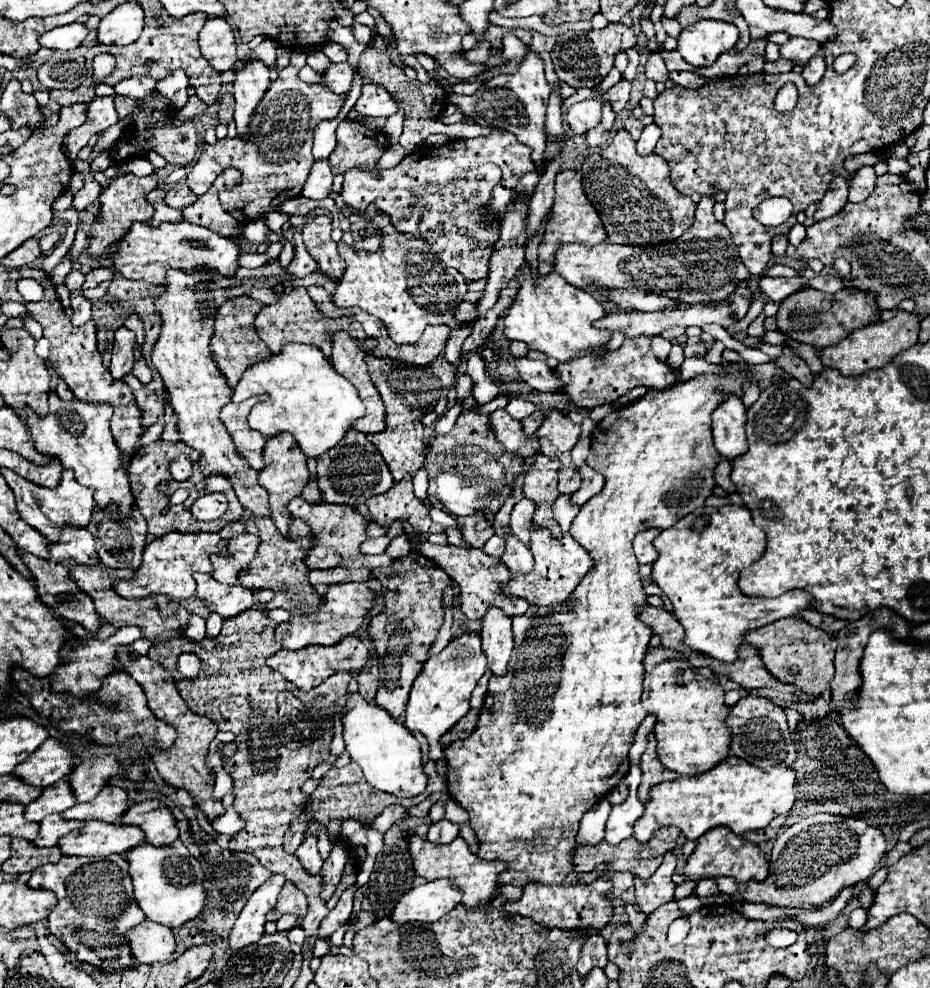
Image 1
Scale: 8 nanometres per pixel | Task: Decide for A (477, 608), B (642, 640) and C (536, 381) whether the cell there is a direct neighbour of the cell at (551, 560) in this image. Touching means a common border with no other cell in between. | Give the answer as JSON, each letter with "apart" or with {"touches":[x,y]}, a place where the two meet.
{"A":{"touches":[507,585]},"B":{"touches":[588,571]},"C":"apart"}

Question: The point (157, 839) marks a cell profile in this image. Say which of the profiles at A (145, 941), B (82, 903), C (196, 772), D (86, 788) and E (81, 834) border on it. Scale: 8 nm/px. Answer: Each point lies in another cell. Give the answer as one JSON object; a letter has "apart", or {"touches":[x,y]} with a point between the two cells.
{"A":"apart","B":"apart","C":"apart","D":"apart","E":{"touches":[136,826]}}

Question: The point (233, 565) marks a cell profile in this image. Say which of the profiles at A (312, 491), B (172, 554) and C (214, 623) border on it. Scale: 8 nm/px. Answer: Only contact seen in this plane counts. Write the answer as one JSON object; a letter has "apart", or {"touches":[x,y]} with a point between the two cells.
{"A":"apart","B":{"touches":[218,553]},"C":"apart"}

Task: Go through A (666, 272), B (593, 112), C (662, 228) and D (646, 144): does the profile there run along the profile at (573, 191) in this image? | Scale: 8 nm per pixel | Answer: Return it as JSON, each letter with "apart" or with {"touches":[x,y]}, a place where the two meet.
{"A":{"touches":[572,243]},"B":"apart","C":{"touches":[593,206]},"D":"apart"}

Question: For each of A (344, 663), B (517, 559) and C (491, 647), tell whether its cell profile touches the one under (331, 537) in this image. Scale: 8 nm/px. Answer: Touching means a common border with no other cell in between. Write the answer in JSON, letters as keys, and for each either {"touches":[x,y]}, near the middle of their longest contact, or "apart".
{"A":"apart","B":"apart","C":"apart"}

